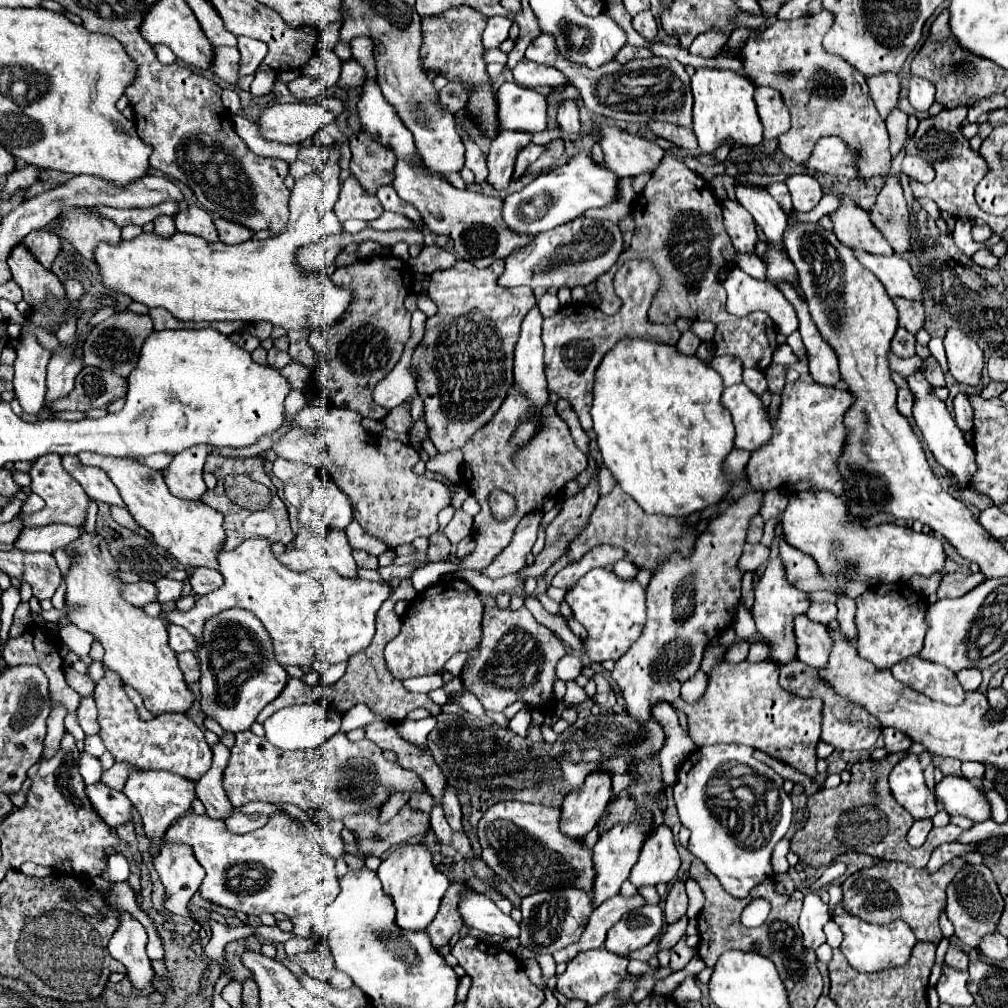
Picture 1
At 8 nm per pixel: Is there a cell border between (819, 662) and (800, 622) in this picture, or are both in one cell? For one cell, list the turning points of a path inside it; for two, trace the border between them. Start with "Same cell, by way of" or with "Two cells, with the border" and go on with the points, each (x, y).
Same cell, by way of (817, 651), (805, 639)

